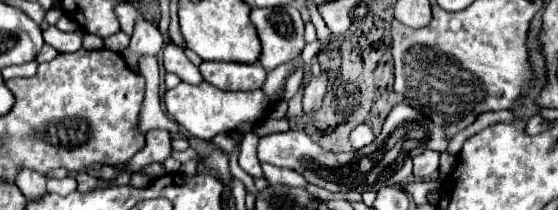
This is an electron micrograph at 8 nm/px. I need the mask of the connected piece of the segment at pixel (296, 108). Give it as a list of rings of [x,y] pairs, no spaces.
[[[300,86],[297,93],[288,101],[288,106],[289,106],[287,112],[288,118],[301,116],[303,114],[303,107],[302,107],[303,92],[304,88]]]

